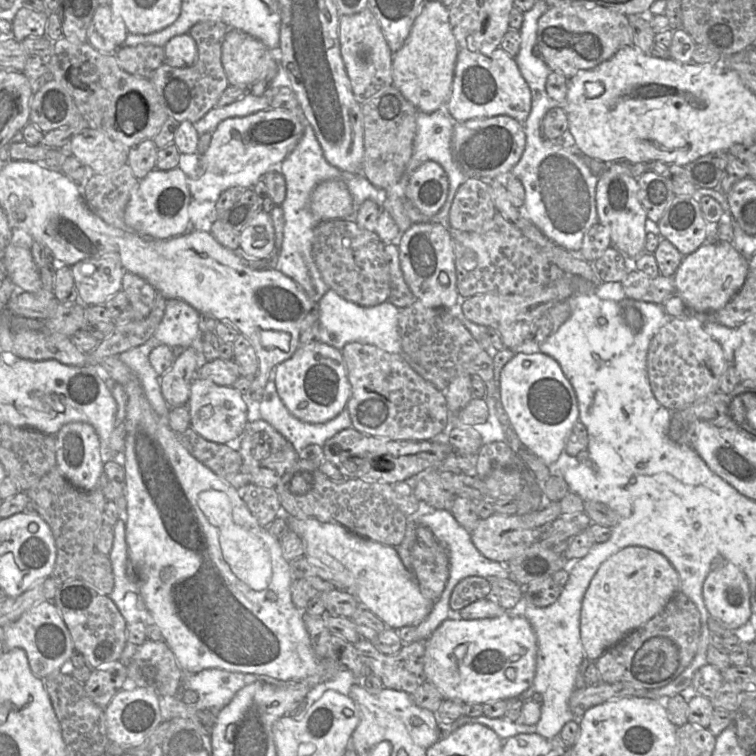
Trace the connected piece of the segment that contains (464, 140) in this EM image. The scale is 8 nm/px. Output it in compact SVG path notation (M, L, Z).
M508 115L474 118L463 122L456 122L451 140L453 160L466 178L475 178L490 183L496 177L510 173L520 160L526 144L524 124Z

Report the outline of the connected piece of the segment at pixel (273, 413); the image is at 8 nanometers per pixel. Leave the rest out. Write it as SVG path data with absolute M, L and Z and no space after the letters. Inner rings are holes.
M274 380L267 382L256 410L292 444L297 453L310 444L322 446L341 430L352 427L347 409L325 423L308 423L294 417L280 399Z

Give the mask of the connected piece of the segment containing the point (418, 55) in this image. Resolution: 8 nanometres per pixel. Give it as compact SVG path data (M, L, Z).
M425 1L402 48L393 53L393 84L418 111L446 109L458 55L448 8L441 1Z

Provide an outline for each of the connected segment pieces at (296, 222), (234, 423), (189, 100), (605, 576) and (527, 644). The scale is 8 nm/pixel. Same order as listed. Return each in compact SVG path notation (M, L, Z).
M310 124L304 125L301 139L295 148L279 165L286 180L286 198L281 204L284 212L284 237L282 248L277 264L277 269L284 275L293 279L306 293L309 299L317 303L329 289L315 264L312 253L312 241L315 227L320 223L316 220L310 210L310 196L317 185L328 180L342 180L352 196L354 212L366 200L372 200L383 209L387 198L385 189L371 184L361 173L352 174L342 172L331 165L324 157L322 148L317 140L316 134Z
M194 379L187 402L190 426L208 441L227 444L242 435L247 424L248 402L233 386L220 386L212 381Z
M203 21L193 25L189 34L194 39L197 48L195 63L187 67L173 67L163 63L148 77L152 82L167 117L175 119L178 123L190 121L193 124L216 107L219 98L230 85L222 66L223 40L229 27L219 21Z
M627 546L605 560L582 601L580 636L584 655L596 661L633 630L660 613L680 591L677 571L662 554L643 546Z
M504 613L499 617L486 619L446 619L425 642L425 679L440 691L444 699L457 700L464 704L512 699L519 697L533 682L537 642L534 630L524 616Z

